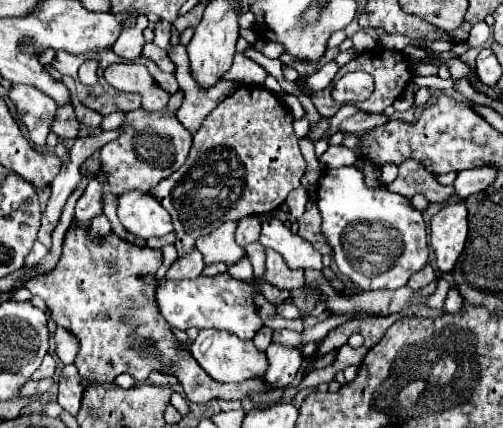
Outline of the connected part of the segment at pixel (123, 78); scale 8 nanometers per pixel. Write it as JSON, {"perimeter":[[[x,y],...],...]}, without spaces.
{"perimeter":[[[118,63],[104,71],[104,79],[126,93],[138,93],[142,97],[142,109],[162,111],[168,105],[170,93],[164,91],[148,73],[144,65],[138,63]]]}

